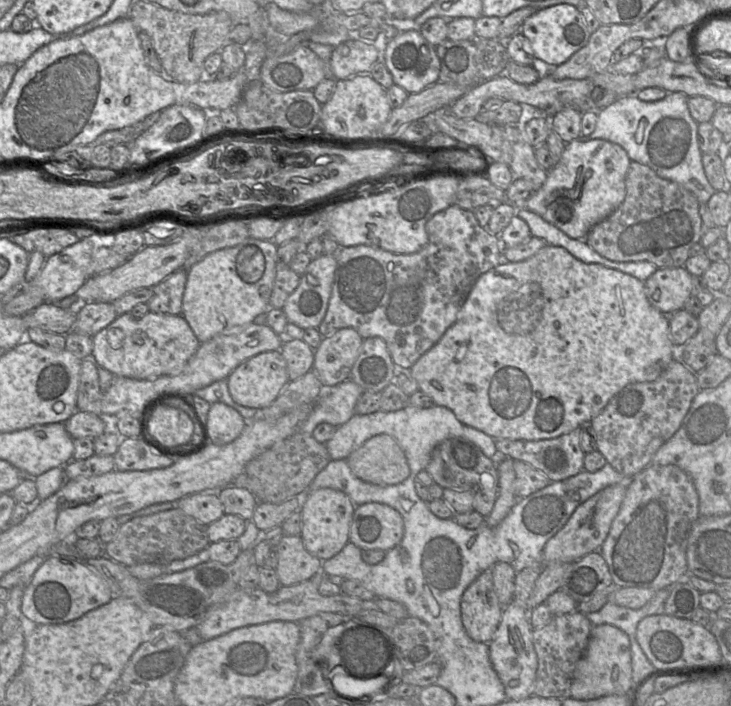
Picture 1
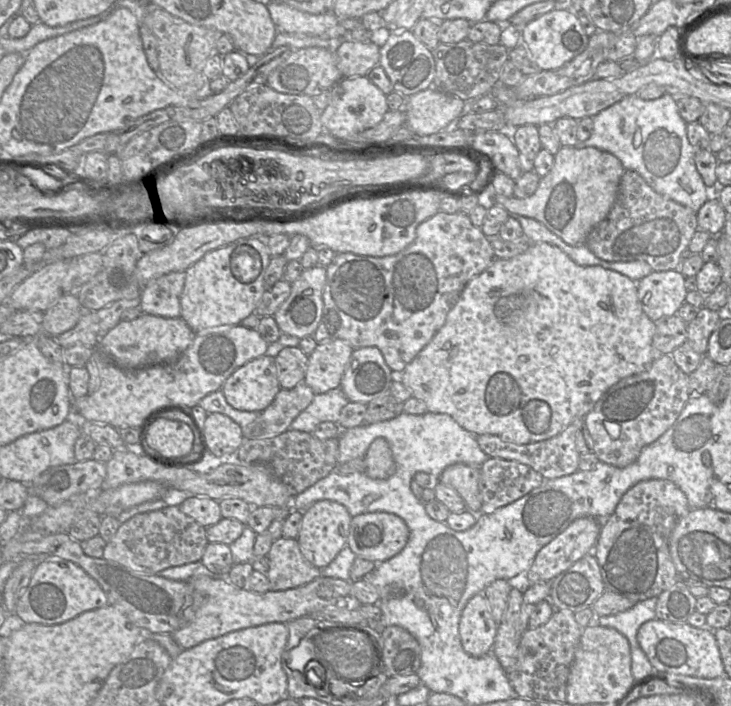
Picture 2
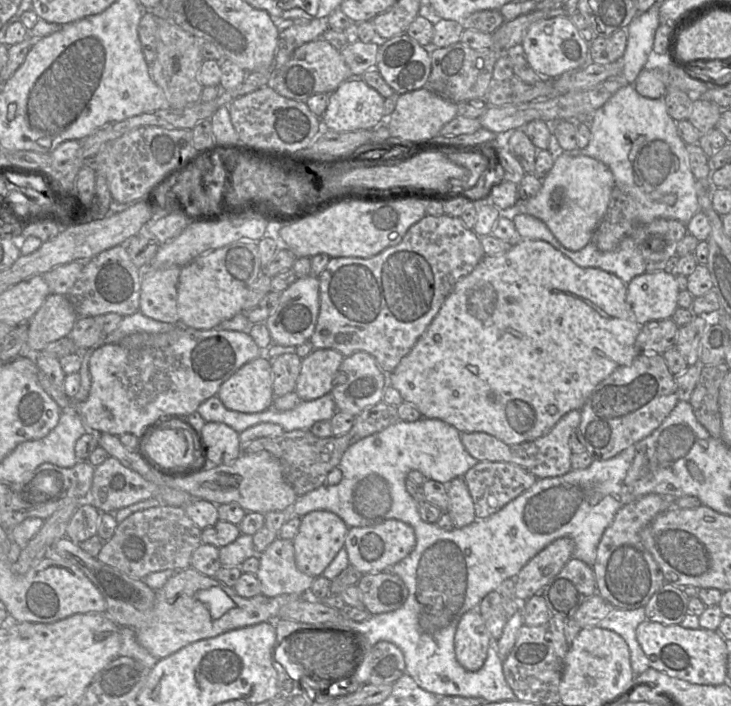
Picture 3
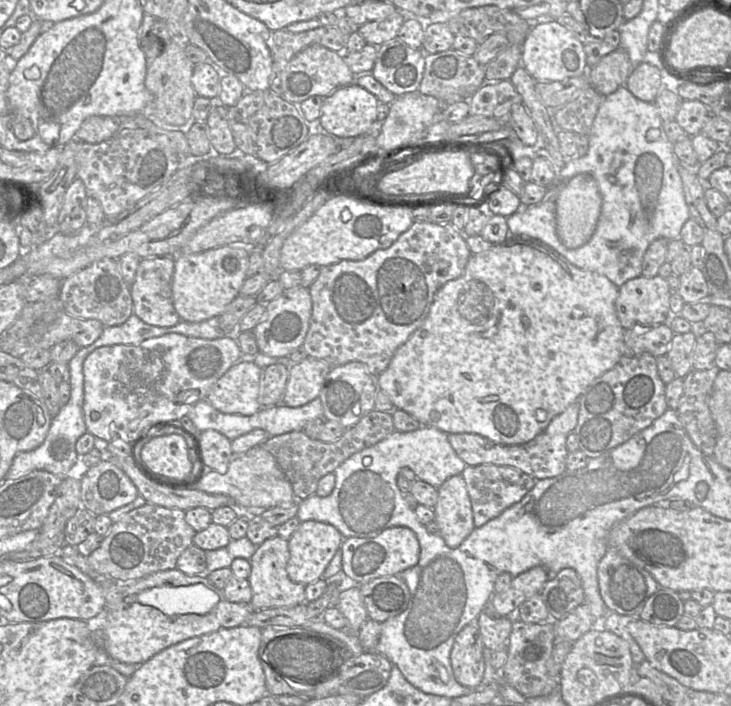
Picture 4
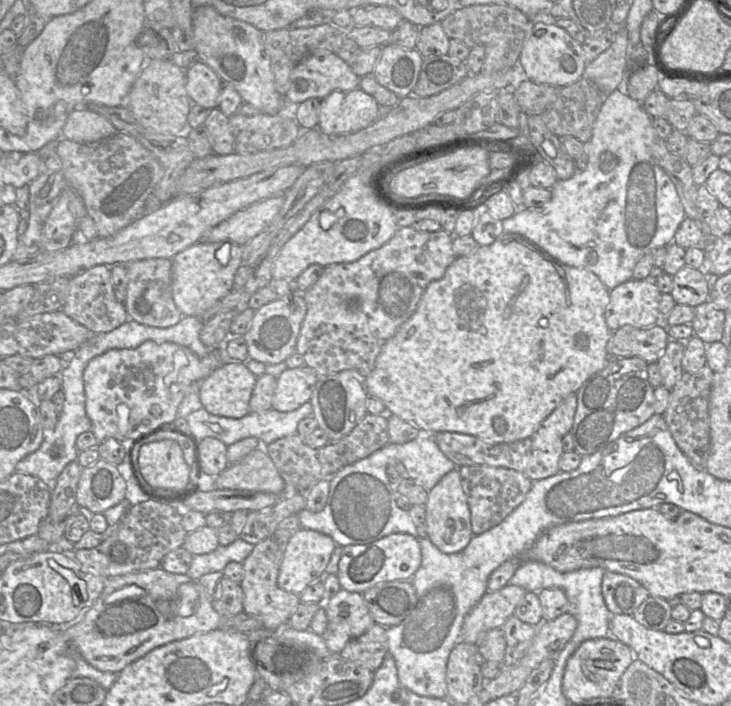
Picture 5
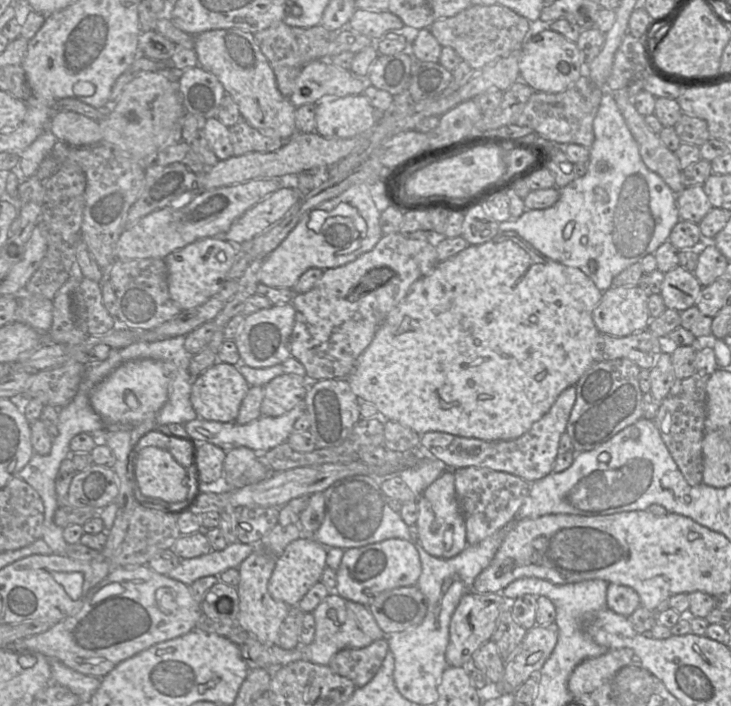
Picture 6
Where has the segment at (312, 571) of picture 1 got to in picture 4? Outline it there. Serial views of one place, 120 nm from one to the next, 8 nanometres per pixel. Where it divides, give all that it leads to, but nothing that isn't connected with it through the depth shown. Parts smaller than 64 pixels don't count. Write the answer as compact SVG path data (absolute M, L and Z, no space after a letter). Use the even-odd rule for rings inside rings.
M279 536L267 539L259 545L251 557L251 574L248 577L252 589L250 601L254 611L275 607L292 607L306 602L305 585L293 582L287 573L290 559L288 540Z

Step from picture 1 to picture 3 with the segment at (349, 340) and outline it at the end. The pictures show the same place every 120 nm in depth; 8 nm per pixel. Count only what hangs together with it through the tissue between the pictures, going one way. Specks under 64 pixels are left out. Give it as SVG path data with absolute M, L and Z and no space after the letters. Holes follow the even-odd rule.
M314 349L303 358L295 387L299 398L309 401L330 393L335 375L344 358L333 349Z

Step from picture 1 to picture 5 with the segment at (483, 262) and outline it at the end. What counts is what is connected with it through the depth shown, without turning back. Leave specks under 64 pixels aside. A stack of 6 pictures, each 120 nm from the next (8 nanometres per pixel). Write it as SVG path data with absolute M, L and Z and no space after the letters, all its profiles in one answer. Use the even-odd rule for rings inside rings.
M410 226L402 227L397 229L387 243L360 259L323 267L320 277L303 292L307 312L297 339L296 350L304 357L305 364L313 368L319 377L342 370L355 370L366 378L374 369L382 346L416 310L428 284L442 278L446 269L456 259L452 248L453 238L452 234L442 229L423 232Z

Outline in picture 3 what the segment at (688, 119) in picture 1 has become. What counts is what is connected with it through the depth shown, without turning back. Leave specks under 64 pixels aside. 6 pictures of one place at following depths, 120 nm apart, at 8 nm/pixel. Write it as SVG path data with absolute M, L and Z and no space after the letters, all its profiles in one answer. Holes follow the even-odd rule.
M633 84L622 86L594 112L588 145L565 152L570 156L589 156L608 166L615 186L634 198L640 224L659 218L688 224L700 211L699 183L691 171L687 145L678 134L677 122L668 114L663 98L643 97Z

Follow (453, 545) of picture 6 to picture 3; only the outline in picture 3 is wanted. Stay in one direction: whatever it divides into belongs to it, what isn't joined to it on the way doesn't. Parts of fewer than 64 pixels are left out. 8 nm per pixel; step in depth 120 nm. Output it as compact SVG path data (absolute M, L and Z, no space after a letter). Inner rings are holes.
M455 478L447 485L449 504L446 512L455 528L462 528L476 520L474 503L464 478Z

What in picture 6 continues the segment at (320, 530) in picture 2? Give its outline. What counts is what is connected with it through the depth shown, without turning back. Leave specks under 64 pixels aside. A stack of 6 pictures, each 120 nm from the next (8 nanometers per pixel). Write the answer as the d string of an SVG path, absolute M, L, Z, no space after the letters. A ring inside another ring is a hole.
M301 536L289 543L276 560L275 568L268 582L270 595L290 607L298 605L305 594L321 580L326 567L327 548L314 537Z

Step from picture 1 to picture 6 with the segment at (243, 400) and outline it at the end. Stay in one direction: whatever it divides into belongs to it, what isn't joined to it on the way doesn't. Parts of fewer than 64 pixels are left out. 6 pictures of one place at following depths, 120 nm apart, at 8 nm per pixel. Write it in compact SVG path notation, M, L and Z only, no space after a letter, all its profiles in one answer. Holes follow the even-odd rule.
M217 361L194 379L190 401L198 417L219 422L233 422L238 416L240 405L250 386L232 364Z

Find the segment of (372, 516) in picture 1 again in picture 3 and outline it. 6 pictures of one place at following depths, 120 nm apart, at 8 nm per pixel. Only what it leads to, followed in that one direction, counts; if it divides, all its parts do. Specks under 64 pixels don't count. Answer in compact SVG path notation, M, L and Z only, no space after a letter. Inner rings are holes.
M389 519L371 527L351 527L344 547L347 550L349 563L363 575L379 573L386 570L408 556L416 545L414 529L409 524Z

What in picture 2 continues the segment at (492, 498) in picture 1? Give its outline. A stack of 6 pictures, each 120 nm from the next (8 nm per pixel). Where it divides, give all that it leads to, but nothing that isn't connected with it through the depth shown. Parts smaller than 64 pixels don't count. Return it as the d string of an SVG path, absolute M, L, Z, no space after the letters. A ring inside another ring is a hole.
M456 463L446 467L438 481L453 488L464 500L466 508L481 514L482 495L479 489L480 467Z

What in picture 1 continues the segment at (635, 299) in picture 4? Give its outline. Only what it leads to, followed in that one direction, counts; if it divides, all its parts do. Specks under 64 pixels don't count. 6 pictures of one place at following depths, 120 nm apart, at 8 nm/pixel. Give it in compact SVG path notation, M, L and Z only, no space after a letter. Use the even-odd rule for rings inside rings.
M685 267L658 268L644 284L648 301L664 315L672 315L684 309L686 301L694 294L692 275Z

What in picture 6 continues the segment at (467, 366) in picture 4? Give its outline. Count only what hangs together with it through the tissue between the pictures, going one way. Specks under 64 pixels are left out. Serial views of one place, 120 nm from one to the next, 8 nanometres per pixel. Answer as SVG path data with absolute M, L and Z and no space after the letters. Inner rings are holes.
M498 231L490 241L469 245L466 249L443 262L409 288L405 298L394 307L378 327L373 340L358 357L354 370L347 379L353 393L361 400L373 403L384 420L392 420L414 430L420 436L440 431L466 438L485 441L505 441L525 434L542 418L559 395L574 386L585 371L598 361L601 333L596 328L592 313L603 292L580 269L562 265L545 256L514 231Z

